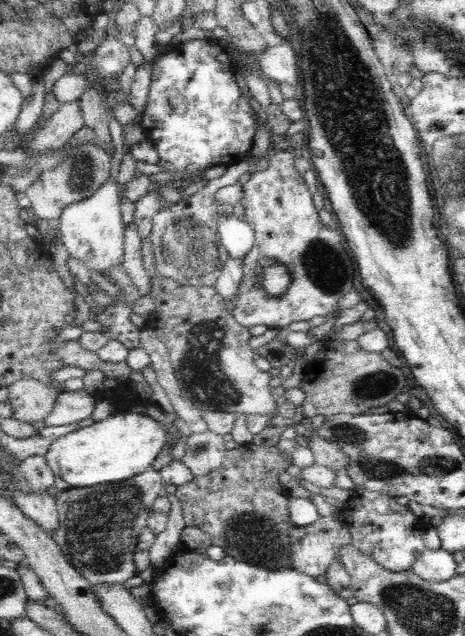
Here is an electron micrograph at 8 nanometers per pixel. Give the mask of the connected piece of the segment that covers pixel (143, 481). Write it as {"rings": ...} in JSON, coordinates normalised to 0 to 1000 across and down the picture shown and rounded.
{"rings":[[[320,734],[316,741],[280,753],[191,764],[189,767],[148,767],[127,770],[116,781],[123,792],[127,825],[116,851],[129,862],[135,876],[172,903],[196,917],[260,918],[295,904],[286,871],[297,857],[297,841],[312,832],[314,813],[331,800],[331,788],[342,781],[342,772],[353,766],[340,741]]]}

